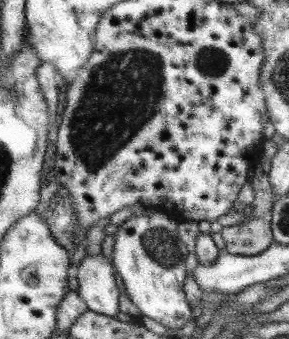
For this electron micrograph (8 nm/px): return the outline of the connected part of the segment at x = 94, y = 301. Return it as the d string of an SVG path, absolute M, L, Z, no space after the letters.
M87 254L76 267L77 290L87 310L113 317L117 307L117 284L113 281L113 268L102 254Z

